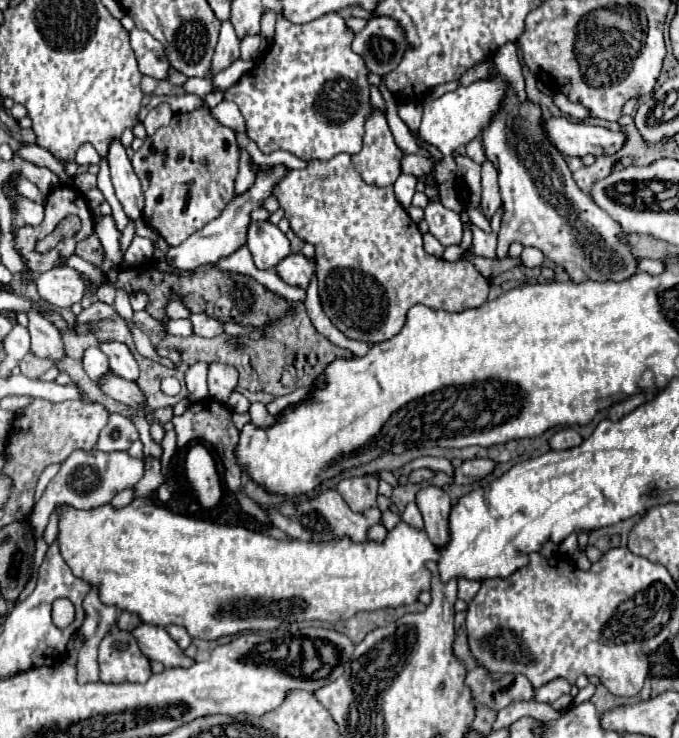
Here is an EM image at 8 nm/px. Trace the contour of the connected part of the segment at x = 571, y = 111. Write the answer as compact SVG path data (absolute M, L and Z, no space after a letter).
M557 92L557 96L555 96L555 104L563 110L563 114L573 116L573 118L579 118L579 120L587 120L591 116L589 114L589 108L581 106L581 104L575 104L575 102L569 102L565 98L565 94L561 94L561 92Z

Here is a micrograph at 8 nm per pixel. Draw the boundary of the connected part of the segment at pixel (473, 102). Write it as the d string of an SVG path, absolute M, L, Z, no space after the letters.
M491 74L485 80L477 80L469 86L459 86L453 92L447 92L435 100L429 100L423 106L423 120L421 120L419 136L425 142L437 146L443 154L443 160L437 164L437 170L435 170L437 184L453 180L457 176L457 166L451 158L451 152L455 152L459 146L471 142L473 138L477 138L483 132L483 128L501 110L505 96L507 96L507 80L501 74Z

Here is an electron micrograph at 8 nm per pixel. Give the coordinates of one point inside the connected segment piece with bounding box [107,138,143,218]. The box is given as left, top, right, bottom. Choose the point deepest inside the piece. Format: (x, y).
(127, 187)

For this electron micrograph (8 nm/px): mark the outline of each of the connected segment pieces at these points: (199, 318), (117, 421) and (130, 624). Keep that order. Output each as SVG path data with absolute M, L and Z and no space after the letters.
M199 312L199 314L191 314L189 316L191 324L193 324L193 332L199 334L199 336L207 336L207 338L213 338L217 334L223 332L223 326L219 320L207 316L205 312Z
M109 414L105 428L99 434L97 450L101 452L115 452L115 450L129 450L129 446L139 440L139 430L135 424L121 414Z
M125 611L119 614L117 628L121 628L121 630L126 632L131 632L133 628L136 628L139 624L142 624L142 621L137 615Z

